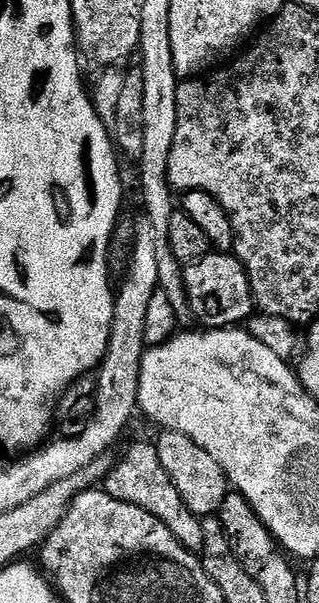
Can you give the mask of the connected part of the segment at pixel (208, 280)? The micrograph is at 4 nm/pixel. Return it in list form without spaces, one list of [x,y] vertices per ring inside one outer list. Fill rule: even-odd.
[[[211,252],[202,257],[198,262],[189,263],[184,270],[186,288],[190,295],[190,312],[193,321],[199,322],[199,327],[212,330],[238,328],[249,323],[255,317],[256,307],[252,296],[252,284],[248,280],[248,272],[239,258],[230,252]]]

